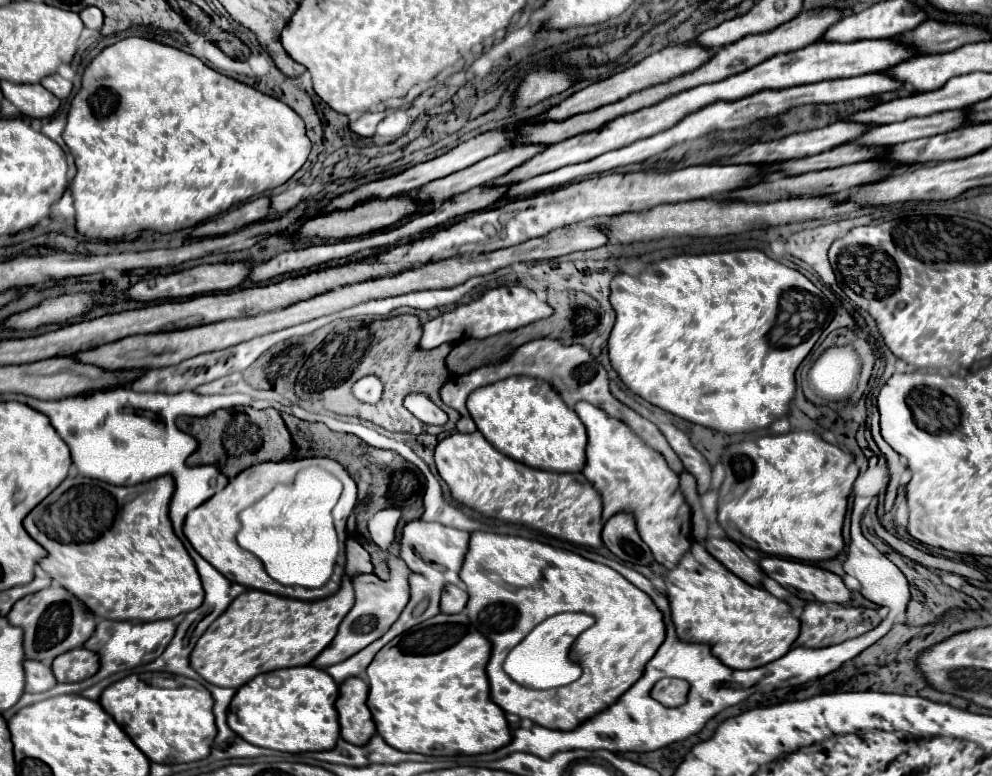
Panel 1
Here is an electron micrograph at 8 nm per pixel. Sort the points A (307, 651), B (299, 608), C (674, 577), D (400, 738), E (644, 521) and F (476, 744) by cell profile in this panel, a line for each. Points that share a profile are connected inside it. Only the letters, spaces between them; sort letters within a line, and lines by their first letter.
A B
C
D F
E

